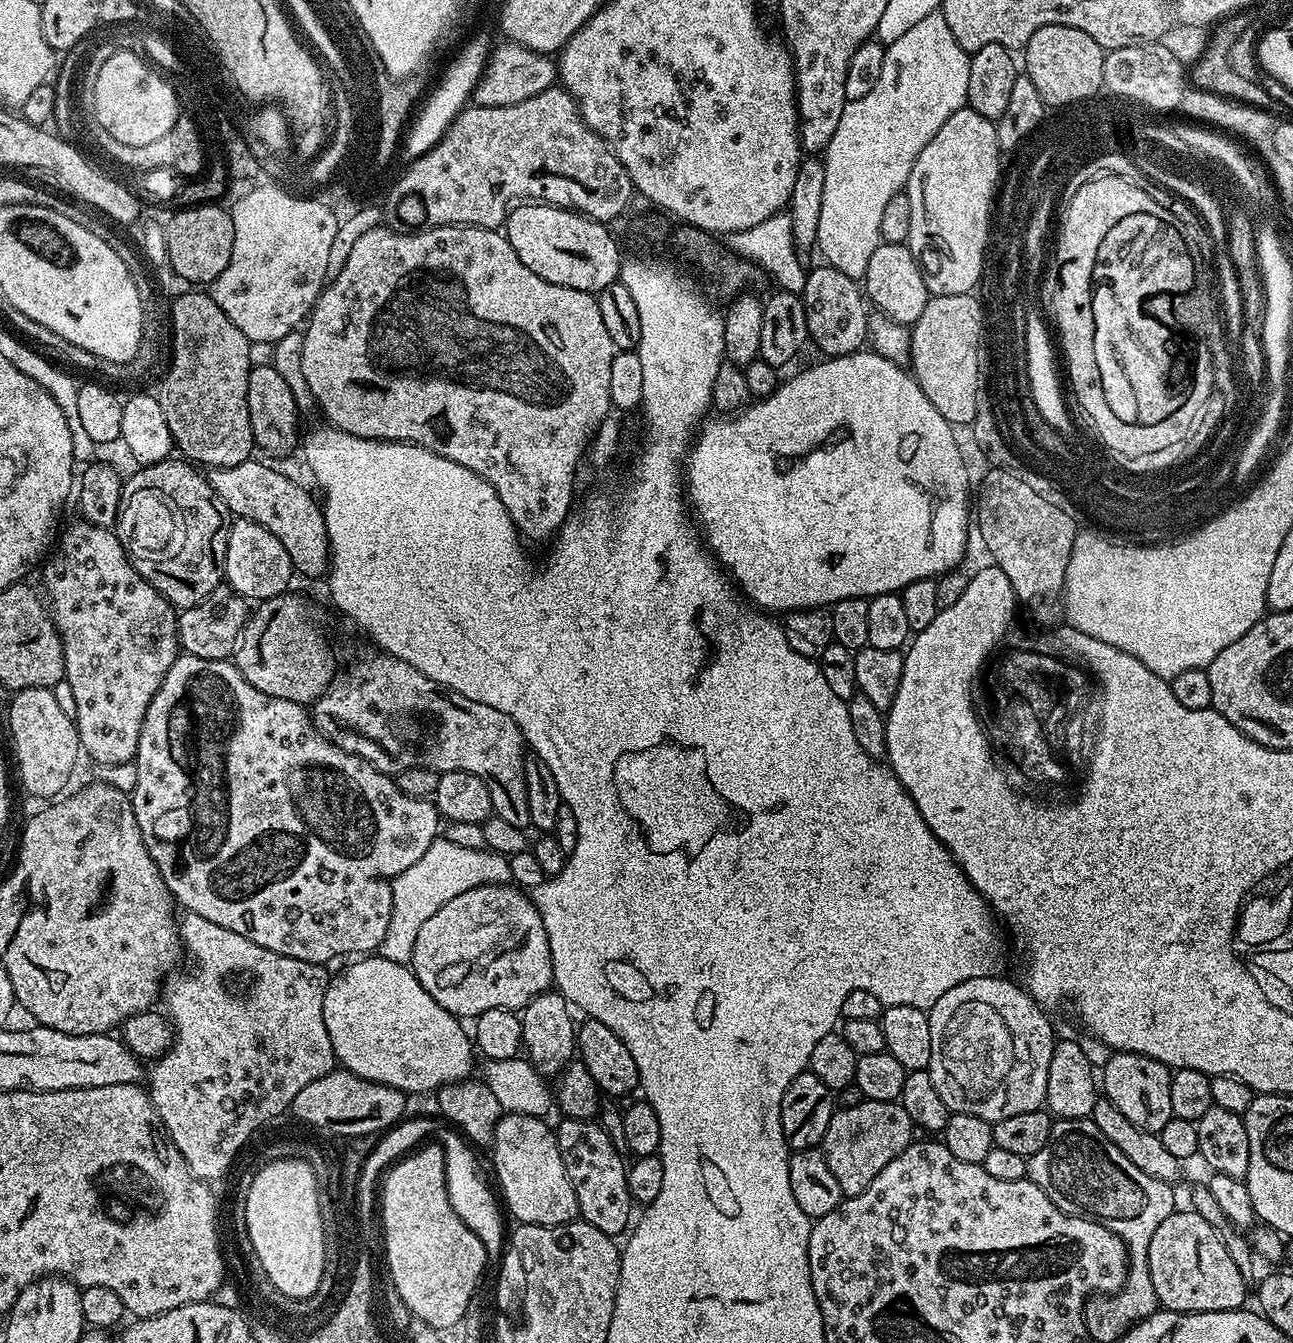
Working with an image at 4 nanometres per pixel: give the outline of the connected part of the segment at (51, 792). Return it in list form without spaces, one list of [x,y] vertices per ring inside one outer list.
[[[27,688],[26,690],[22,690],[21,692],[15,693],[11,697],[12,705],[8,708],[8,728],[12,731],[12,748],[16,751],[16,768],[20,771],[20,780],[24,783],[24,788],[29,792],[32,796],[52,796],[48,798],[56,798],[61,795],[65,791],[64,787],[67,786],[68,783],[72,780],[72,771],[76,768],[76,763],[79,762],[80,756],[82,760],[82,749],[80,746],[80,735],[78,734],[78,730],[76,729],[76,721],[73,717],[68,716],[63,712],[62,709],[58,706],[58,698],[54,698],[54,694],[50,688]]]

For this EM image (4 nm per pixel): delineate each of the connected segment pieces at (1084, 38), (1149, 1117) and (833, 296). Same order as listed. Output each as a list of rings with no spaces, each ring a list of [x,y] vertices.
[[[1055,24],[1054,26],[1042,26],[1042,30],[1034,30],[1034,34],[1030,34],[1027,44],[1022,49],[1022,55],[1024,55],[1023,71],[1030,78],[1030,82],[1034,82],[1038,94],[1042,94],[1045,105],[1076,104],[1079,100],[1090,99],[1096,91],[1104,88],[1102,66],[1106,49],[1098,46],[1098,42],[1094,42],[1094,38],[1090,38],[1090,34],[1082,34],[1082,30],[1078,30],[1074,26]]]
[[[1112,1052],[1102,1069],[1102,1092],[1135,1128],[1158,1134],[1173,1117],[1170,1100],[1173,1073],[1173,1069],[1146,1054]]]
[[[819,267],[808,272],[802,293],[809,341],[813,345],[816,343],[828,358],[861,351],[868,340],[868,321],[864,312],[866,297],[861,285],[837,268]]]

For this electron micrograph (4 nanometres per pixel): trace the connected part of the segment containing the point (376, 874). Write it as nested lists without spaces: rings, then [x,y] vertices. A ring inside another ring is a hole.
[[[187,654],[177,655],[176,661],[170,666],[170,670],[166,674],[166,678],[162,682],[162,686],[158,686],[158,694],[154,694],[154,698],[150,702],[150,706],[146,710],[146,718],[142,722],[142,734],[138,738],[138,750],[136,751],[136,759],[134,761],[138,770],[138,782],[134,786],[134,790],[130,793],[132,801],[132,813],[138,822],[138,830],[144,839],[146,850],[150,854],[150,858],[154,858],[154,862],[158,866],[160,873],[164,875],[164,881],[168,887],[168,891],[172,893],[173,901],[177,905],[181,904],[181,909],[198,914],[202,918],[210,918],[210,922],[218,922],[218,926],[226,926],[226,930],[234,930],[234,934],[242,934],[242,938],[250,938],[250,942],[258,942],[258,946],[266,946],[266,950],[274,950],[278,954],[286,954],[290,958],[298,958],[305,960],[311,964],[327,965],[328,960],[332,960],[335,956],[348,956],[353,954],[372,954],[379,949],[382,938],[386,938],[386,926],[390,926],[390,910],[392,909],[392,881],[398,874],[402,874],[402,870],[406,870],[410,866],[414,866],[414,862],[418,862],[418,858],[422,858],[422,854],[426,854],[426,850],[437,839],[438,833],[442,828],[442,817],[435,803],[431,799],[426,798],[423,804],[416,804],[416,816],[412,816],[412,820],[408,820],[408,824],[400,824],[400,828],[396,828],[396,820],[384,820],[384,824],[388,824],[388,828],[384,828],[384,832],[378,834],[376,846],[372,850],[372,854],[364,856],[364,858],[340,858],[336,852],[332,852],[330,844],[326,844],[326,840],[330,840],[330,832],[332,832],[332,804],[330,800],[334,798],[336,792],[336,784],[338,780],[344,782],[348,780],[348,772],[352,772],[352,768],[348,768],[348,764],[344,764],[344,768],[340,768],[340,764],[336,764],[336,760],[332,760],[332,756],[336,756],[336,750],[339,745],[336,742],[327,740],[322,733],[316,732],[316,728],[312,725],[312,720],[308,717],[309,709],[302,704],[295,704],[286,698],[274,698],[270,694],[262,694],[262,690],[258,690],[254,686],[250,686],[250,682],[246,682],[246,678],[238,669],[235,663],[228,660],[207,660],[206,658],[194,658]]]

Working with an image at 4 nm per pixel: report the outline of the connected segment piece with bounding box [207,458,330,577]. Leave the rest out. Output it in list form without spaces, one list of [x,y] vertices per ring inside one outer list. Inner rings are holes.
[[[256,459],[238,462],[238,466],[211,469],[207,478],[214,494],[226,502],[233,517],[253,520],[258,522],[258,526],[270,530],[270,534],[274,534],[274,538],[286,546],[286,554],[290,554],[292,567],[299,575],[301,572],[304,576],[323,577],[330,567],[323,507],[317,497],[315,500],[298,481]]]

